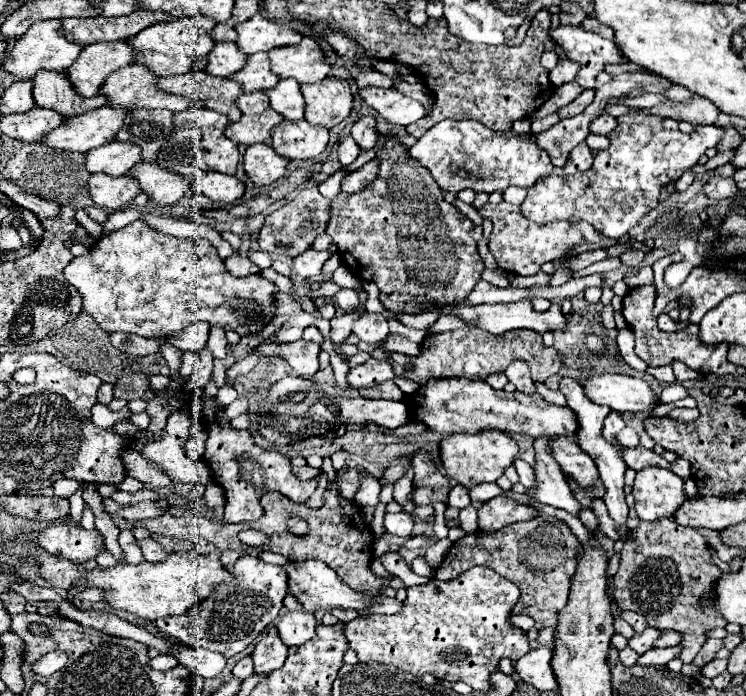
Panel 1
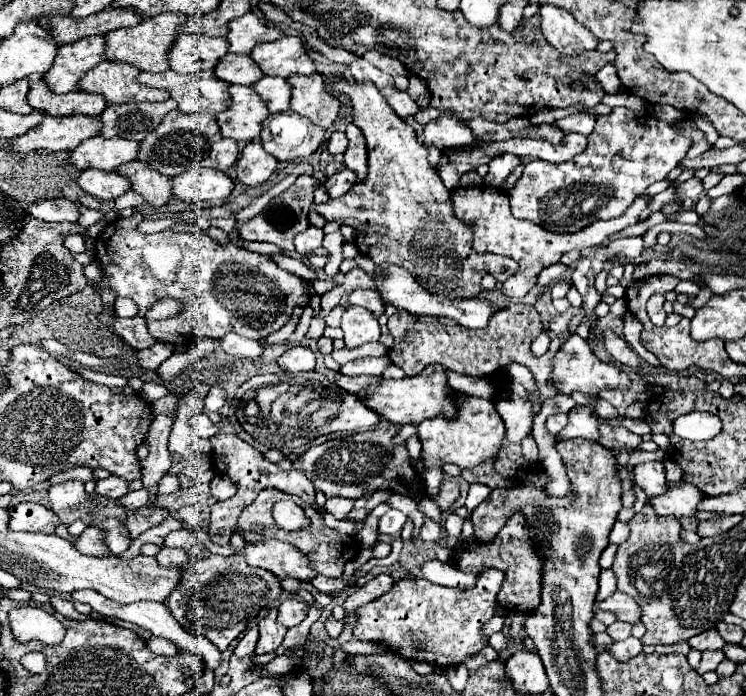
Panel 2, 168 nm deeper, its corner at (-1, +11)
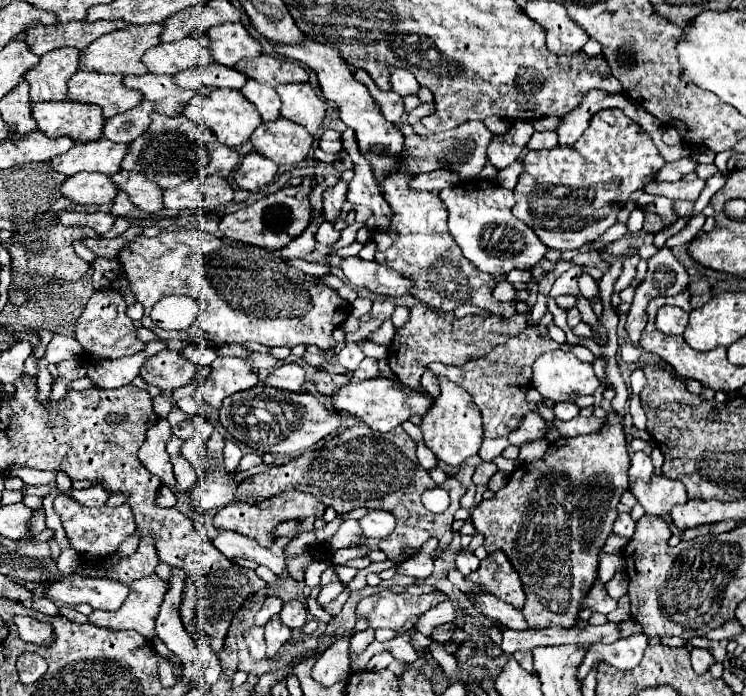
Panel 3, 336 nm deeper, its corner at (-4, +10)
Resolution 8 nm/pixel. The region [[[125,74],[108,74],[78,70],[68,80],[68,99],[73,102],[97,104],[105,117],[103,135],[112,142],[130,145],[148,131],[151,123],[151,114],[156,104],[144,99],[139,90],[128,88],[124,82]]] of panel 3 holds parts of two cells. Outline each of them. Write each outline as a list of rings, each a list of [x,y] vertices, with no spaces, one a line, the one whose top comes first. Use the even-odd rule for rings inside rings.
[[[80,69],[68,80],[68,99],[73,102],[97,104],[100,106],[105,119],[121,112],[127,112],[138,106],[145,99],[139,90],[128,88],[124,78],[125,74],[108,74]]]
[[[148,100],[140,102],[138,106],[105,119],[103,135],[112,142],[130,145],[148,131],[151,123],[151,114],[156,104]]]

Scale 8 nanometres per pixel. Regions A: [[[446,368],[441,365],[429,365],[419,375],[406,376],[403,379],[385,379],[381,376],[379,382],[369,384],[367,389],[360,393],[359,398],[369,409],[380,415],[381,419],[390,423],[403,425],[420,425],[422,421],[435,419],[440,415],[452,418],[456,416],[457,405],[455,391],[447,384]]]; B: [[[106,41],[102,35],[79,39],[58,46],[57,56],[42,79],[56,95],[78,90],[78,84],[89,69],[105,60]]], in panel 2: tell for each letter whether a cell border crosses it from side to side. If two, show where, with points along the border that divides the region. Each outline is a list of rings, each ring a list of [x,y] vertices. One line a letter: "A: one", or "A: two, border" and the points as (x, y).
A: one
B: one

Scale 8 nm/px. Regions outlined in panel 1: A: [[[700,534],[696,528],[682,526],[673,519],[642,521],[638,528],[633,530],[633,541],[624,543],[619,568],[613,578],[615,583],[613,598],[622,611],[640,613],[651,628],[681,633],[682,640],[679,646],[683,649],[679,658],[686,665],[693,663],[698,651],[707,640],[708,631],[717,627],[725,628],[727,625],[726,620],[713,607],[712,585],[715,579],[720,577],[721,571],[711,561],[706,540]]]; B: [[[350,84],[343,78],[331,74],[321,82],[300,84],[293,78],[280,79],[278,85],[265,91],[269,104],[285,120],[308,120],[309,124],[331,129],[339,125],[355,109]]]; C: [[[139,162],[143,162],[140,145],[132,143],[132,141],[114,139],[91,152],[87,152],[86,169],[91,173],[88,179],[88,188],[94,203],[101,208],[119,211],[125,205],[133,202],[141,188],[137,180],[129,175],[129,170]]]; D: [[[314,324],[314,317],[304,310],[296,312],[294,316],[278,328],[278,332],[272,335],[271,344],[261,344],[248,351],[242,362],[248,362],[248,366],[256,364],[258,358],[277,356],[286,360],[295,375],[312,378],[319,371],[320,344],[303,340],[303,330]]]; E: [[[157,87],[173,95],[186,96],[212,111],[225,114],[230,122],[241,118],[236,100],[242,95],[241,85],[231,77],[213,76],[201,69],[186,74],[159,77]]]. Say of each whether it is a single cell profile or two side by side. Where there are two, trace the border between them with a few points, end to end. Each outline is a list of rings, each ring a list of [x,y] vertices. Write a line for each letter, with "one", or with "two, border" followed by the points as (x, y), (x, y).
A: one
B: two, border (300, 84), (299, 90), (303, 96), (305, 118)
C: two, border (128, 173), (126, 172), (118, 176), (103, 172), (91, 174)
D: two, border (301, 339), (287, 341), (274, 342)
E: one

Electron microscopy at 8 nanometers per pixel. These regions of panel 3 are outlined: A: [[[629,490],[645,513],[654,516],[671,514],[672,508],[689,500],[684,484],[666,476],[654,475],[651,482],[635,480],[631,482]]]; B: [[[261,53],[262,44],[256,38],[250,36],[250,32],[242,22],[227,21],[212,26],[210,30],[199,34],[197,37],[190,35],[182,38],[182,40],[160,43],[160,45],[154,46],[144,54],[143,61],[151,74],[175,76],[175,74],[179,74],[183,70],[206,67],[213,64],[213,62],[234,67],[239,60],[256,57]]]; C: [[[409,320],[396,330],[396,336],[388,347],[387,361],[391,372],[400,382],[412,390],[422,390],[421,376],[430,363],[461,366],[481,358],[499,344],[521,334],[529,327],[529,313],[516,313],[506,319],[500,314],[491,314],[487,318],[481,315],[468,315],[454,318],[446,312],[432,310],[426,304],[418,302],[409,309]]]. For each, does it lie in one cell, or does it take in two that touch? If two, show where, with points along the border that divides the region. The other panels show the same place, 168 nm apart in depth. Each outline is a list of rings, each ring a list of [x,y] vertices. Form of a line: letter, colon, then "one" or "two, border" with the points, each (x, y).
A: one
B: two, border (202, 34), (209, 39), (209, 49), (213, 61)
C: one

